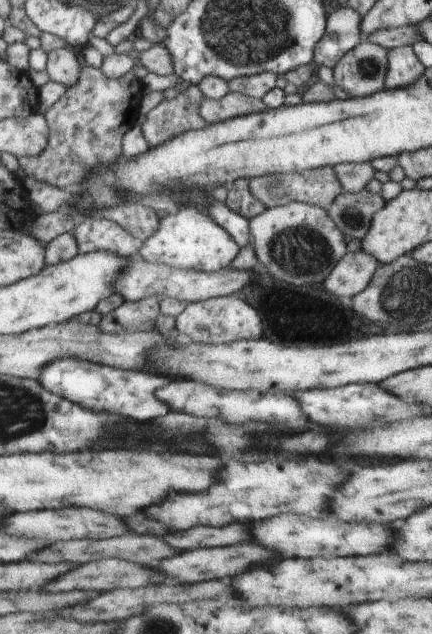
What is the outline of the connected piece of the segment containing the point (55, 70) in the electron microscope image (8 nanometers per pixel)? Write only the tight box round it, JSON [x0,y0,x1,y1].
[46,47,80,88]

